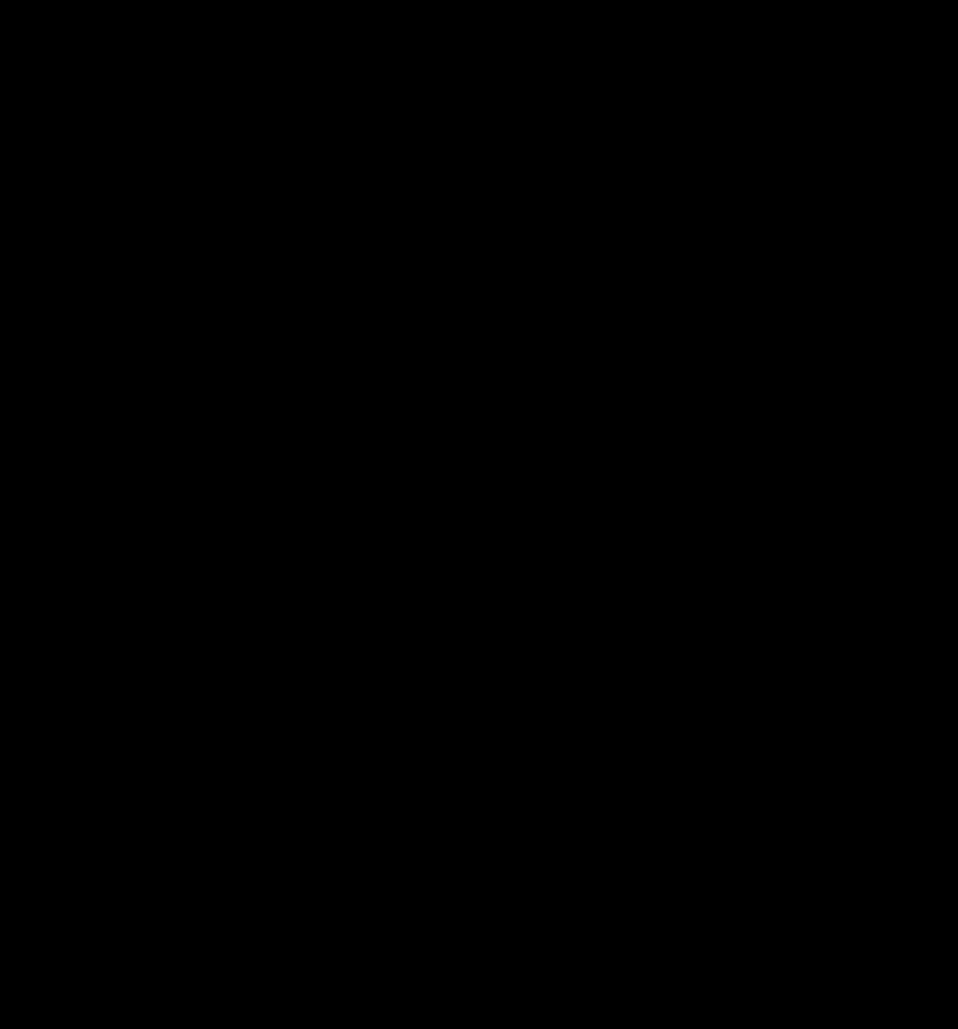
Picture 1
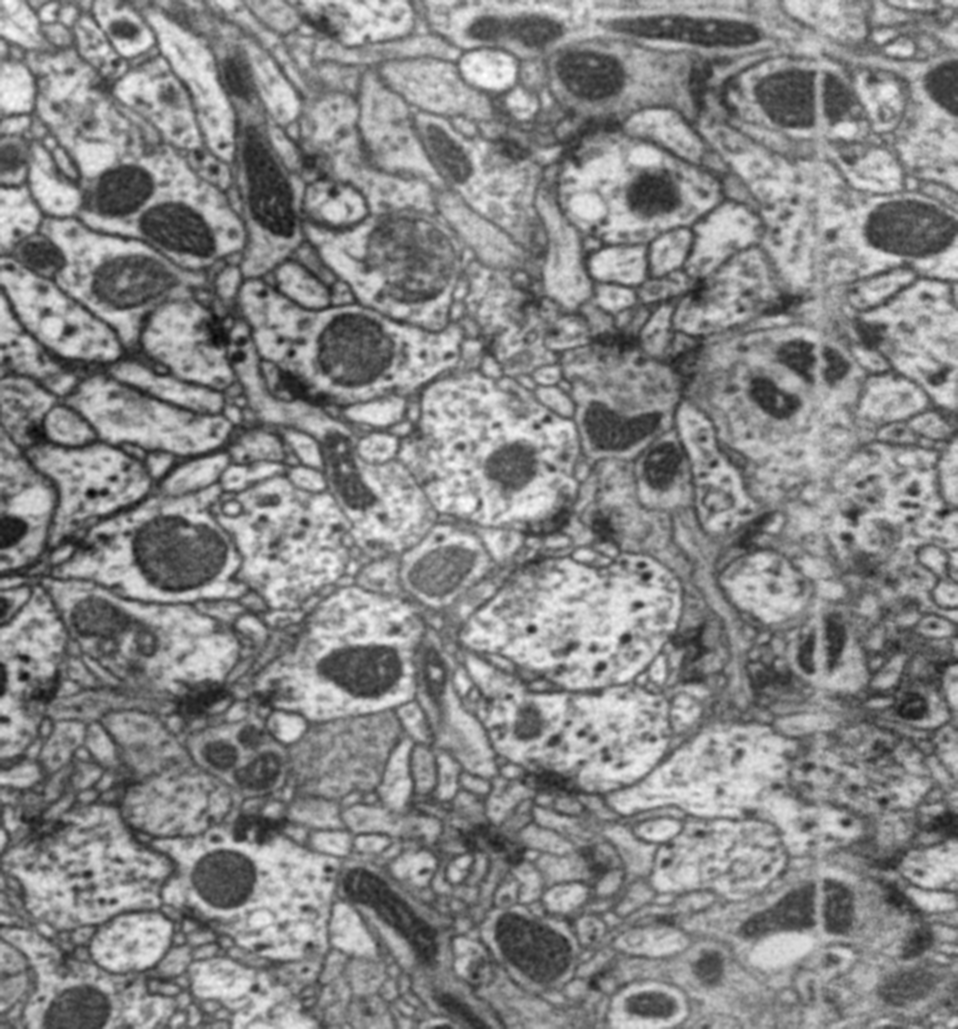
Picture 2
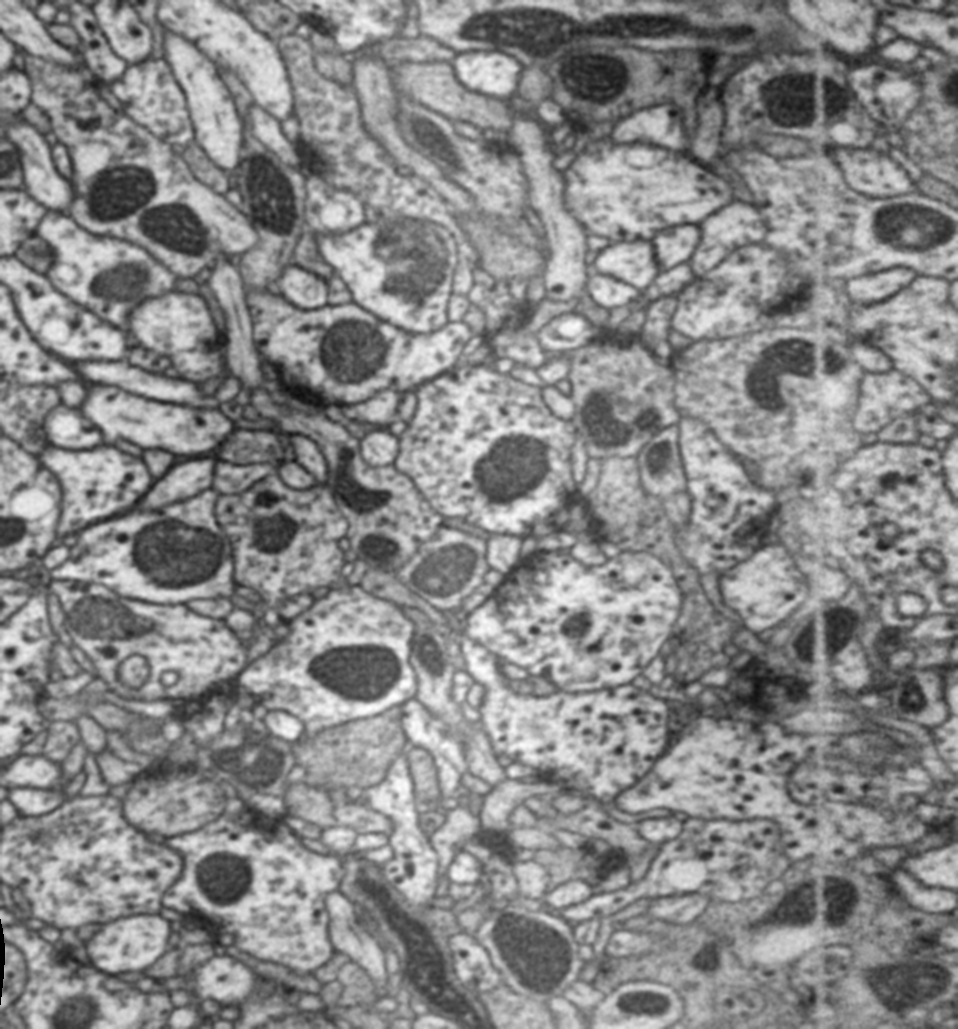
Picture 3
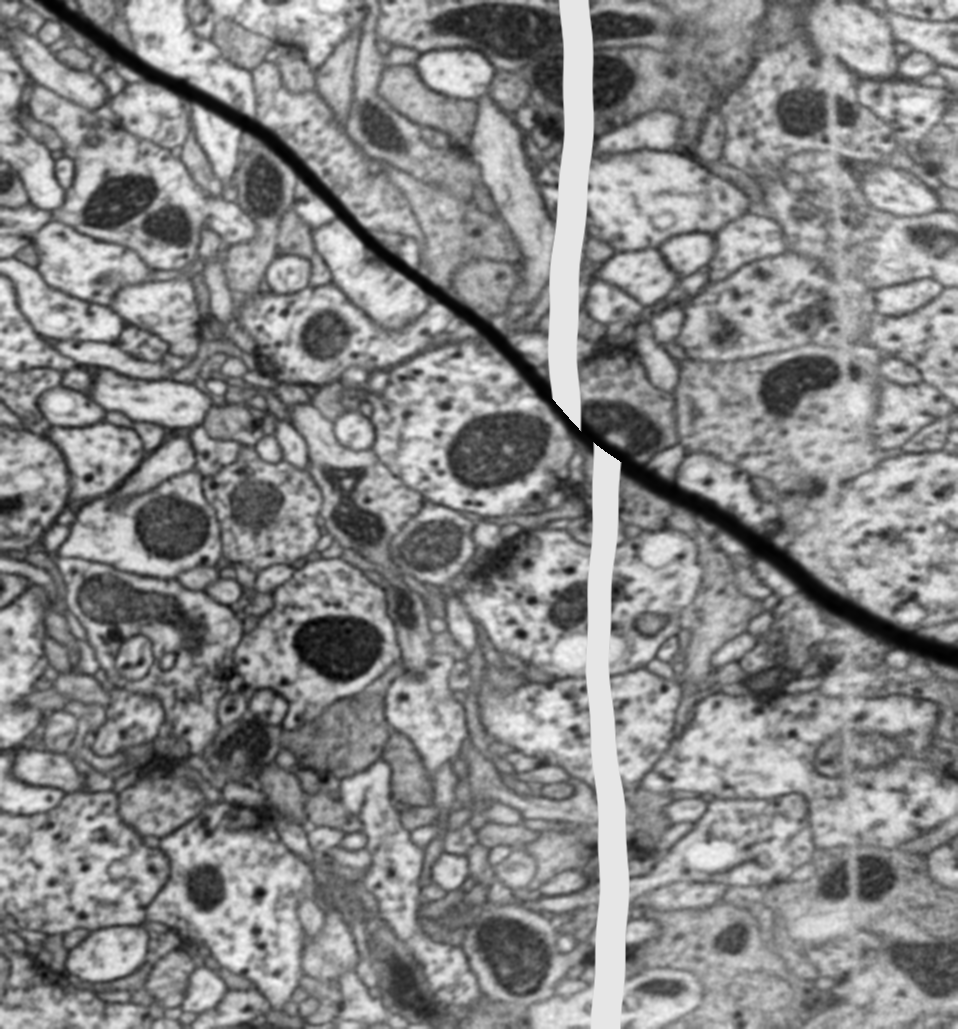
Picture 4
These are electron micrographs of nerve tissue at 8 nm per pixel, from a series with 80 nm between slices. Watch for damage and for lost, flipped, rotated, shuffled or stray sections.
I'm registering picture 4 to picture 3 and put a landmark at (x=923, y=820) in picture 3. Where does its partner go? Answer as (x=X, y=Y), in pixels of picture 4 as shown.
(x=955, y=792)

